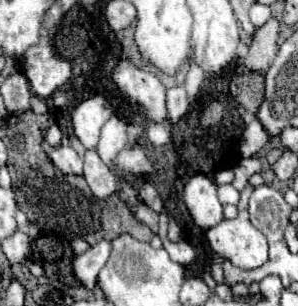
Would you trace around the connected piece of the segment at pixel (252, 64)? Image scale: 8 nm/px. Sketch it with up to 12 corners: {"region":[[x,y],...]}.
{"region":[[271,17],[251,39],[245,65],[265,73],[277,53],[279,21]]}

